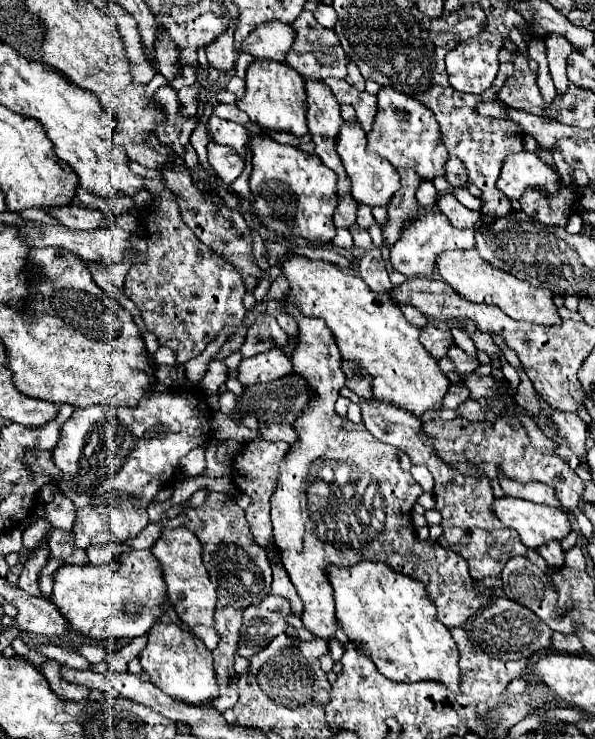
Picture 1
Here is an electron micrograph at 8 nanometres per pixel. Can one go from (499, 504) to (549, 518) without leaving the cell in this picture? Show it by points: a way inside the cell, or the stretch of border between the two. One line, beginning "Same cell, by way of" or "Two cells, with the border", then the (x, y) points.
Same cell, by way of (524, 510)

